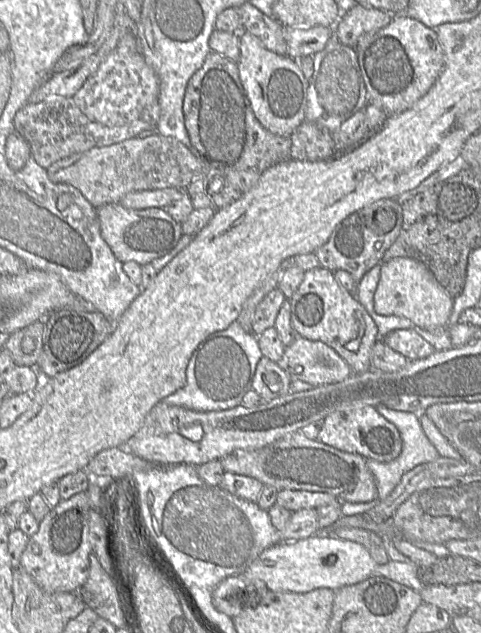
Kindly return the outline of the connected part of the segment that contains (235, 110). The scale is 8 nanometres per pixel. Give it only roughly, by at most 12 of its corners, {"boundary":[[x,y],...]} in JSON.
{"boundary":[[210,50],[184,125],[207,165],[259,173],[290,136],[254,115],[233,60]]}

